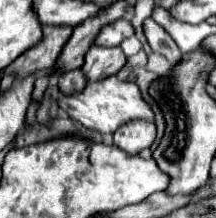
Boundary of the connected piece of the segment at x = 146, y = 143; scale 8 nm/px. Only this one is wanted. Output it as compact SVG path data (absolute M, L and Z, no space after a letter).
M134 119L114 131L114 145L122 151L136 155L142 149L150 147L156 139L156 125L146 119Z

